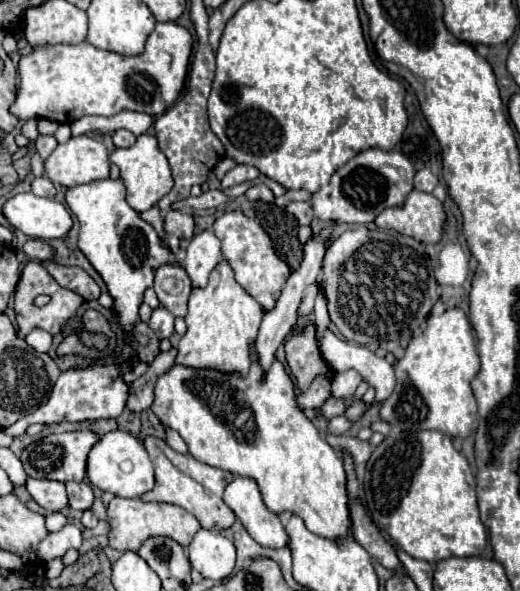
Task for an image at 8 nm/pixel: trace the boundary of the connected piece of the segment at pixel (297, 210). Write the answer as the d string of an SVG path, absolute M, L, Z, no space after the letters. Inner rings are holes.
M290 202L290 204L286 206L286 210L298 218L300 226L308 226L308 224L312 222L312 218L314 218L312 208L310 208L308 202Z

